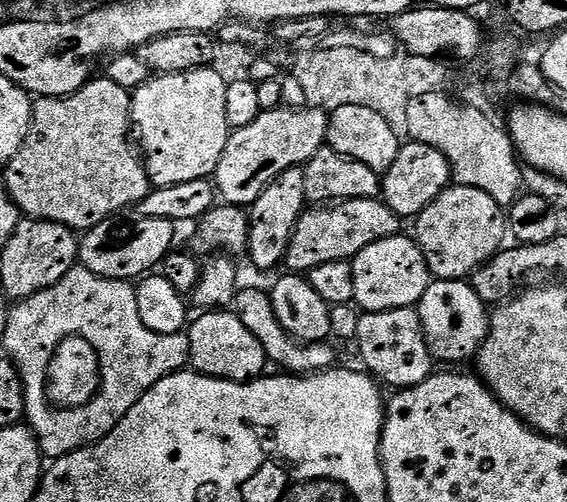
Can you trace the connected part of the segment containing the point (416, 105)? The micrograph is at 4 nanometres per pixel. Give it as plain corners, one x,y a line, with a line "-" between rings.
437,92
410,100
406,108
407,137
413,142
430,144
430,148
438,148
438,152
442,152
442,156
446,158
452,169
455,185
478,188
486,192
486,196
490,196
501,208
511,206
522,193
522,162
507,129
502,128
501,123
499,126
498,123
491,122
480,111
479,105
459,106
454,99
447,98
446,95
447,93

